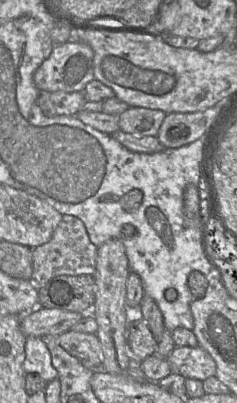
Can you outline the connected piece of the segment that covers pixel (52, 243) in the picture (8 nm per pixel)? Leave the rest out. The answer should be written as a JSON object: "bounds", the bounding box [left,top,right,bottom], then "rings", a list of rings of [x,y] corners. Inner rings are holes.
{"bounds":[30,215,97,288],"rings":[[[62,215],[51,239],[32,249],[33,274],[30,281],[38,288],[56,276],[93,276],[96,270],[97,250],[90,241],[83,222],[75,216]]]}

